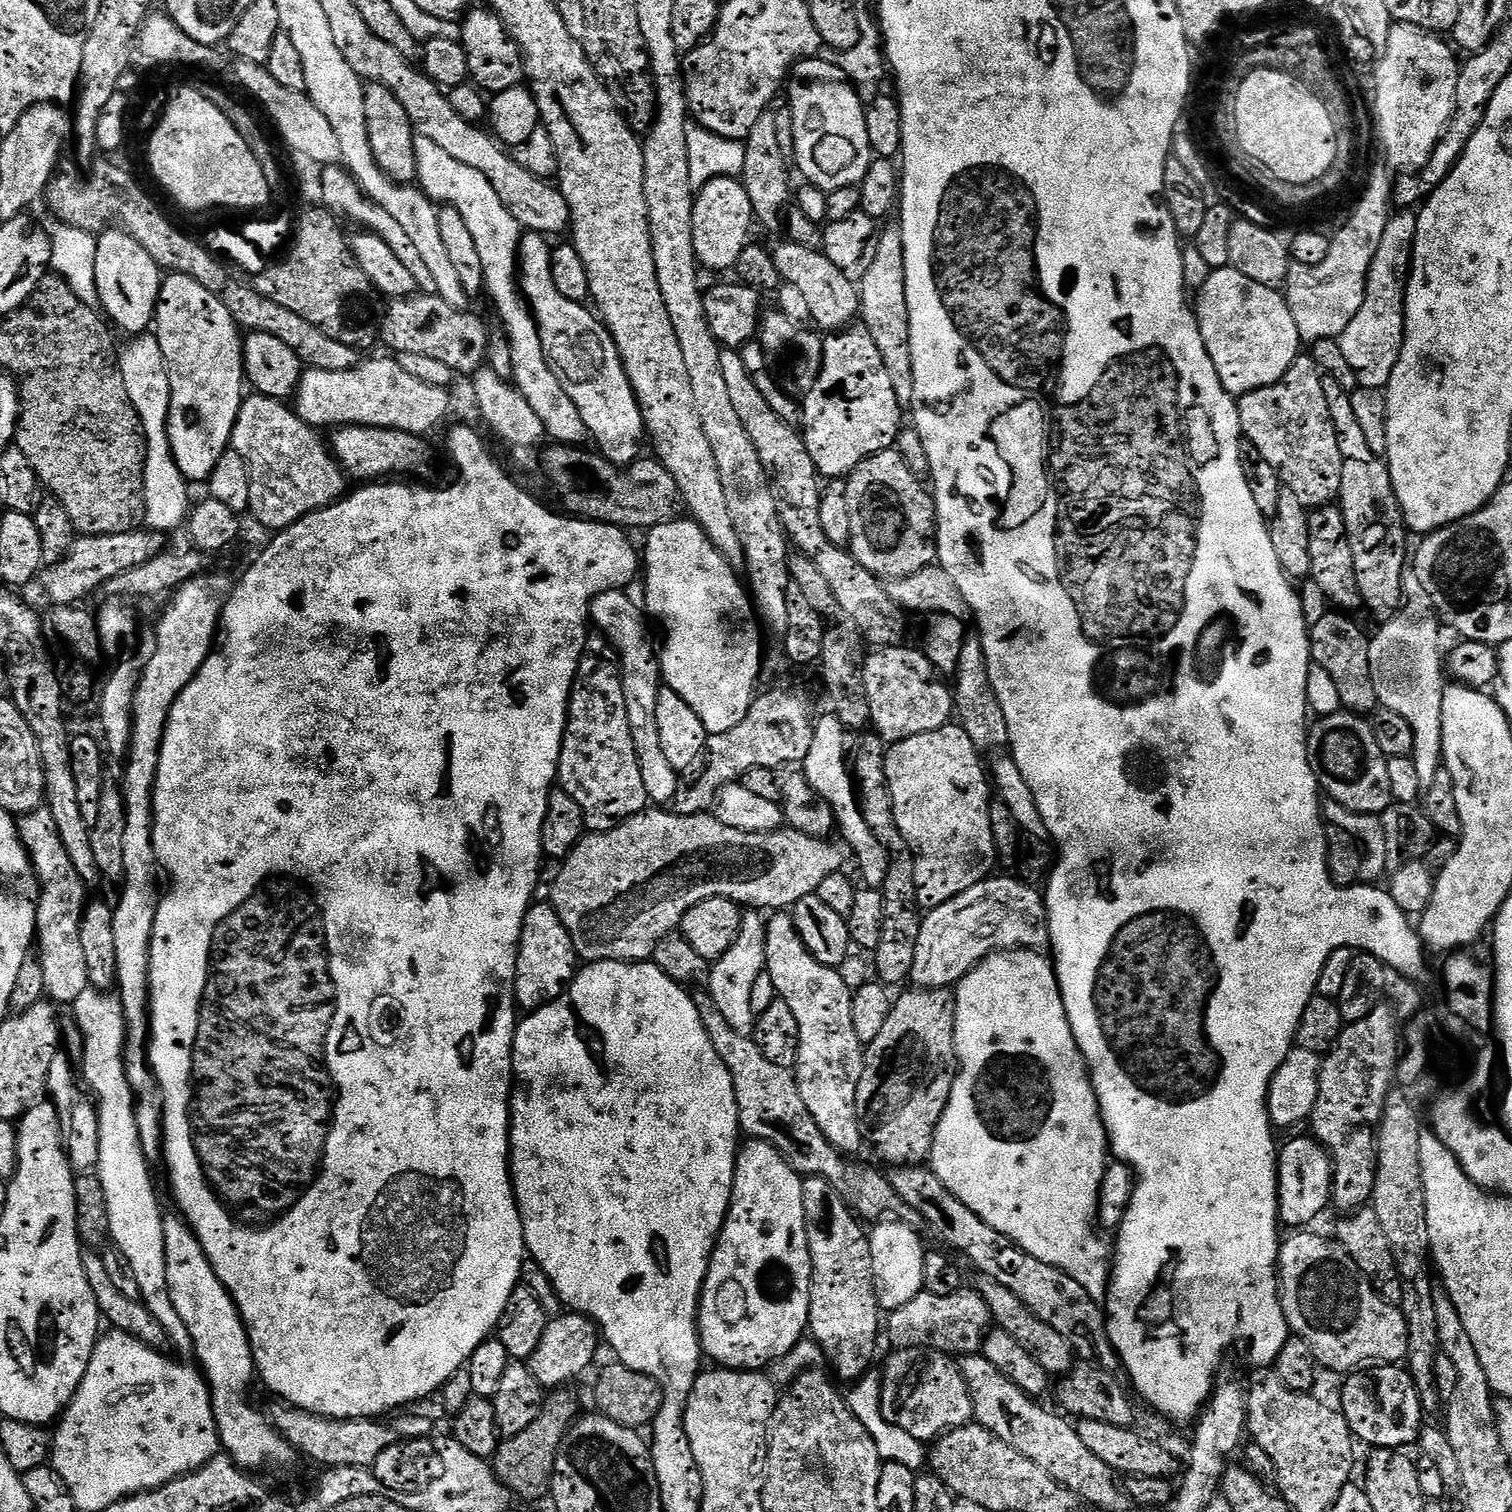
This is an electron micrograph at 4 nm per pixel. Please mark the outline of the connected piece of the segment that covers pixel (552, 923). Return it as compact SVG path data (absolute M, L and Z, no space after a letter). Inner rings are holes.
M533 903L522 922L520 952L516 956L516 1002L521 1009L535 1010L558 999L576 976L578 957L574 942L562 926L562 918L551 903ZM576 964L576 965L575 965Z

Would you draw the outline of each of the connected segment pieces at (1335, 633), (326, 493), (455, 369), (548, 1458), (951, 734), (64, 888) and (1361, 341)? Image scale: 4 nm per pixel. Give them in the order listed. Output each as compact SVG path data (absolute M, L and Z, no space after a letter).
M1329 611L1329 616L1321 618L1317 624L1313 623L1310 628L1310 639L1312 642L1312 664L1326 670L1330 674L1331 680L1335 683L1335 689L1338 690L1338 696L1341 698L1341 709L1346 712L1355 712L1356 715L1367 717L1375 713L1378 708L1376 691L1374 690L1374 678L1370 678L1370 650L1368 642L1369 633L1364 633L1354 621L1351 615L1341 614L1339 611Z
M252 394L245 399L244 405L240 407L240 413L236 419L236 424L232 427L232 442L230 445L231 451L242 454L242 458L246 462L246 466L250 470L250 516L253 516L258 523L264 528L272 528L271 530L279 530L281 528L289 528L294 522L298 522L302 517L308 516L312 512L321 512L326 506L335 504L341 496L345 495L350 488L350 480L346 475L339 462L336 461L332 454L332 449L326 443L319 431L313 428L311 424L300 416L296 415L295 411L283 400L273 400L270 396L262 396Z
M417 294L391 301L382 324L382 344L393 348L396 354L422 354L426 358L438 358L445 366L450 366L453 374L460 372L467 378L475 377L485 367L488 358L487 328L472 310L446 306L442 298L435 294Z
M572 1390L549 1391L545 1395L544 1405L538 1418L534 1418L534 1422L530 1422L530 1426L526 1426L522 1434L507 1437L497 1448L494 1457L496 1477L508 1487L513 1497L540 1500L551 1493L552 1475L560 1448L582 1412L575 1394L568 1391Z
M949 722L938 730L930 730L930 734L914 734L914 738L906 738L885 751L886 780L890 786L890 798L894 802L896 825L916 858L916 903L921 909L937 908L958 898L958 894L970 890L970 886L978 886L978 882L989 879L993 875L992 867L997 867L994 830L990 830L994 792L990 787L986 764L984 768L980 759L980 749L970 742L970 734L966 734L964 727L956 722Z
M41 806L32 812L19 817L18 831L20 841L32 860L32 869L36 871L38 899L36 901L36 934L35 943L40 944L38 955L46 977L45 997L57 1006L75 1005L78 998L90 985L85 959L82 950L82 930L86 899L86 885L71 864L54 815L47 806Z
M1396 210L1388 217L1382 242L1378 242L1378 254L1370 262L1362 310L1350 318L1350 326L1338 338L1342 354L1350 362L1350 370L1354 370L1356 383L1361 388L1387 389L1404 345L1404 303L1418 230L1416 218L1417 213L1412 210Z

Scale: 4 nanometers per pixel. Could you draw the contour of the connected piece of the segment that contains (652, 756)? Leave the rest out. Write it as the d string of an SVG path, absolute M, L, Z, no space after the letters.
M619 588L598 594L592 600L591 623L613 644L609 645L614 649L620 661L620 672L624 675L622 690L626 694L626 715L630 717L630 738L634 738L634 754L638 754L638 770L642 773L646 794L653 805L668 806L678 794L681 773L670 766L660 745L657 717L658 694L662 687L660 657L647 619L645 609L630 602L627 591Z

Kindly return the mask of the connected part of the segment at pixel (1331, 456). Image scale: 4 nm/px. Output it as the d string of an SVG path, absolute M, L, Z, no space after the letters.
M1301 354L1296 357L1295 363L1278 383L1250 391L1237 401L1240 431L1243 437L1257 446L1262 458L1275 469L1281 485L1297 495L1298 502L1309 510L1327 507L1339 497L1344 461L1338 447L1337 431L1334 430L1333 419L1330 418L1323 377L1320 367L1312 356Z

